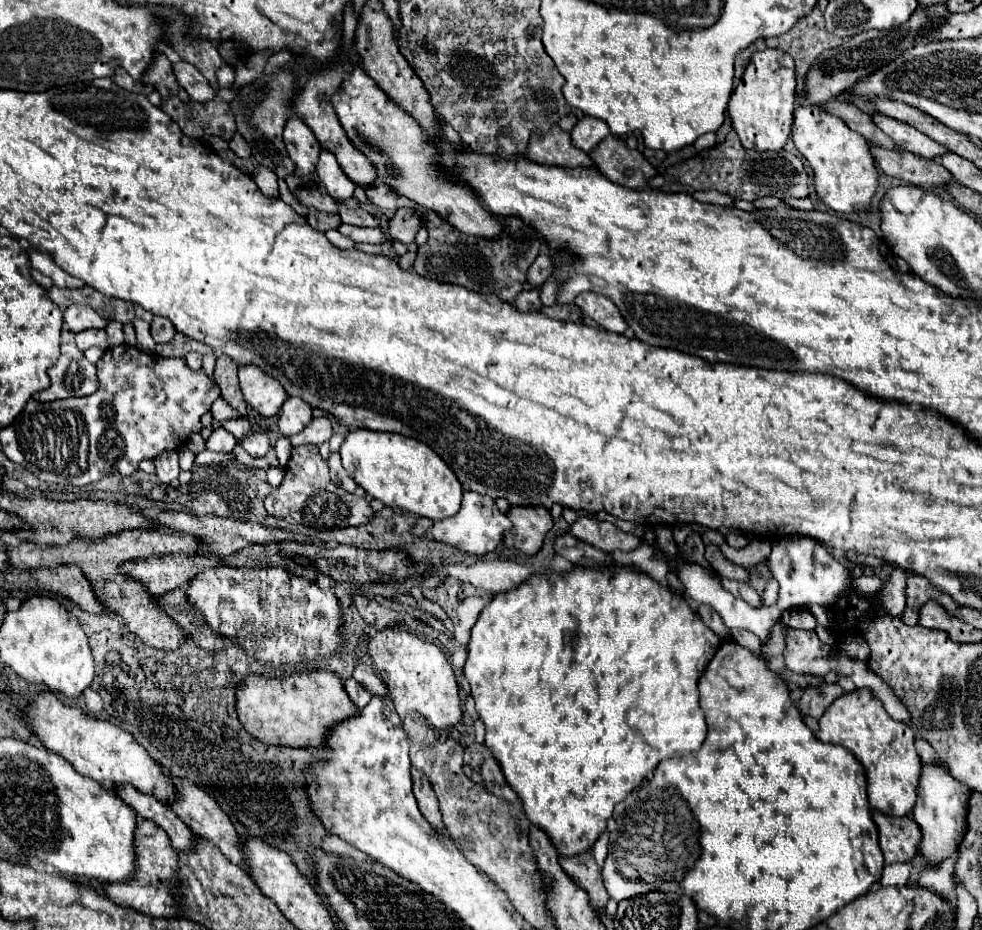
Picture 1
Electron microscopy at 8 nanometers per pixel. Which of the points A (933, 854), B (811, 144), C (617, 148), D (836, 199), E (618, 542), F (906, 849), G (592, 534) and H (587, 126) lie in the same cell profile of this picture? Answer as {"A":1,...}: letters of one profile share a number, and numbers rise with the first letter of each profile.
{"A":1,"B":2,"C":3,"D":2,"E":4,"F":5,"G":4,"H":6}

